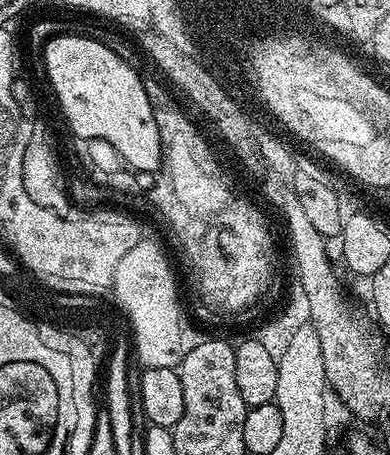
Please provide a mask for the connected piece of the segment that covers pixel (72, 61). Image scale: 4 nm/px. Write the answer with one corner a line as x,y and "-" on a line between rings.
62,33
49,39
41,62
47,66
47,79
55,90
55,99
77,138
104,139
135,173
159,170
163,155
160,120
154,115
138,70
123,60
118,50
83,33

